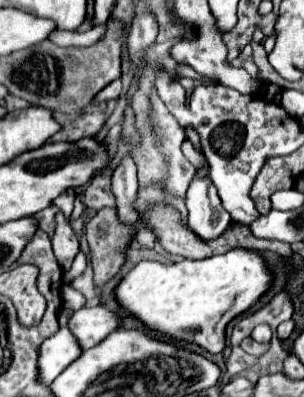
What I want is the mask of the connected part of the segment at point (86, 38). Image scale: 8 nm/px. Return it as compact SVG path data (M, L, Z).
M106 24L92 27L86 33L78 33L78 31L54 31L54 35L50 35L50 41L61 47L75 46L88 47L98 42L106 32Z

